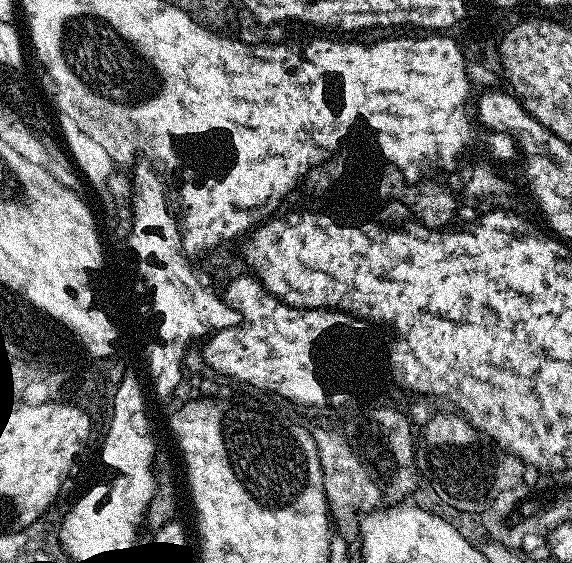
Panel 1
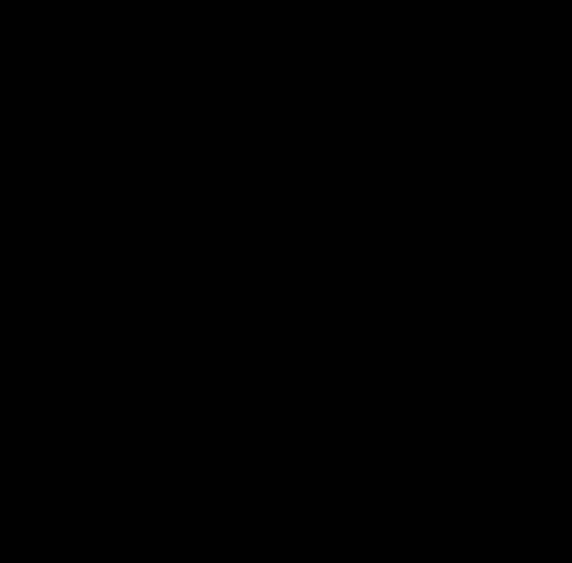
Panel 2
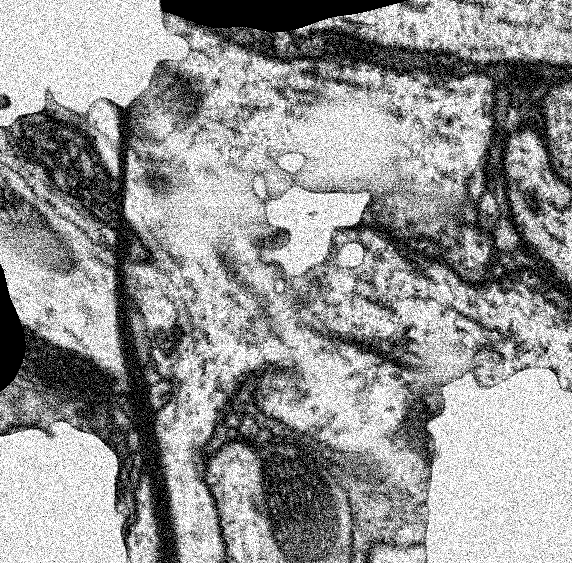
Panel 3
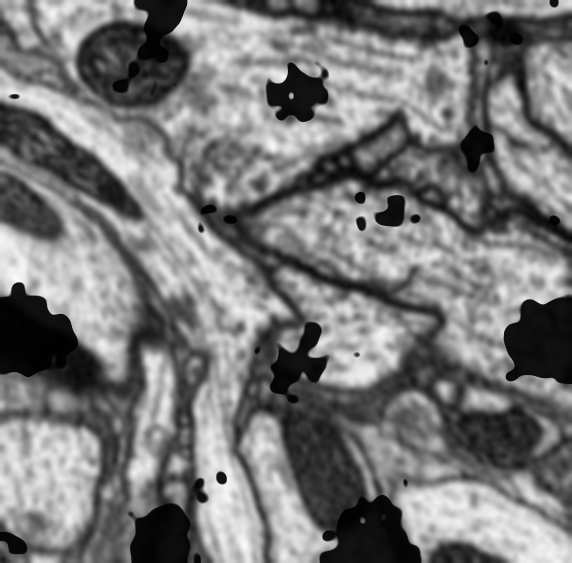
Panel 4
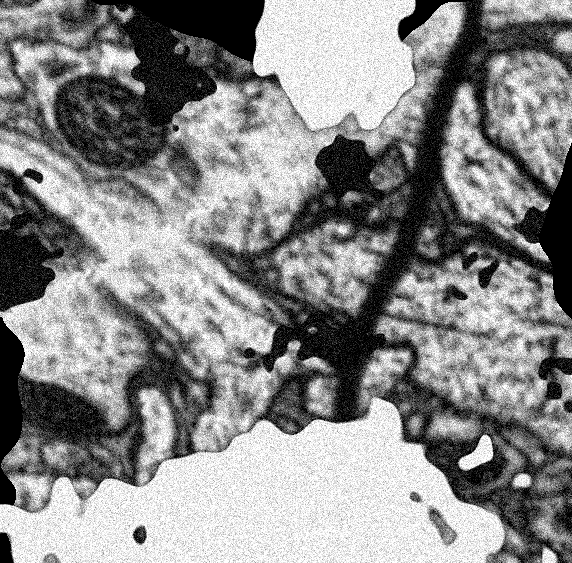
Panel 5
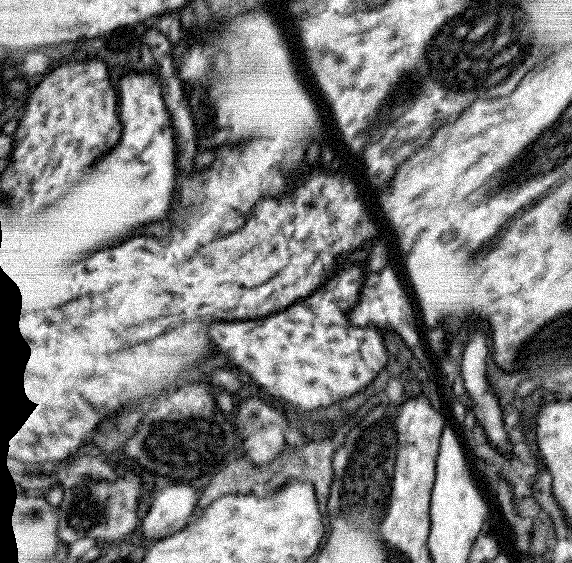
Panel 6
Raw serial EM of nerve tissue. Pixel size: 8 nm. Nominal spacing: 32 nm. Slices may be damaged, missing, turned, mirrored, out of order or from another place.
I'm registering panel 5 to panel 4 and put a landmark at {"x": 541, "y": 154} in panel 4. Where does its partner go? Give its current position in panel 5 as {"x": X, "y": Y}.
{"x": 499, "y": 173}

